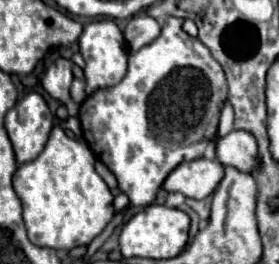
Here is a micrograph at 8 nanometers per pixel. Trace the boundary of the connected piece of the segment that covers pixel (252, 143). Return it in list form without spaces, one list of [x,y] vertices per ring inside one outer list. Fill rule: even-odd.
[[[232,131],[224,139],[220,139],[216,157],[222,165],[236,167],[238,171],[254,173],[260,169],[260,159],[256,159],[258,147],[254,135],[248,131]]]

